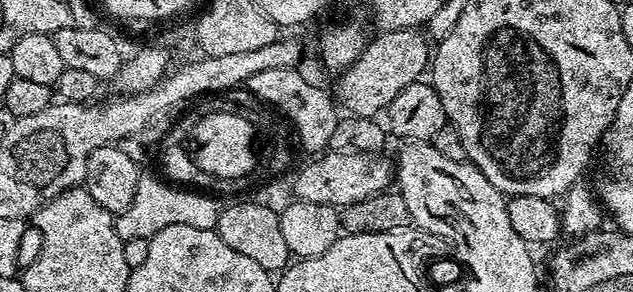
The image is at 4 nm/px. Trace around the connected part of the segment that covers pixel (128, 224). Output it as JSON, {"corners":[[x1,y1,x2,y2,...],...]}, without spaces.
{"corners":[[140,176,136,194,133,195,132,202,129,203,126,210,115,217,115,230,124,243,131,243,134,237,149,239,157,231,161,231,165,227,173,227,174,225,192,225,193,227,201,227,202,229,212,228,213,210,216,208,214,199,211,197,202,197,202,195,199,194,202,192,188,191,186,188,180,187,170,180,168,181,169,182,162,181,159,177]]}

